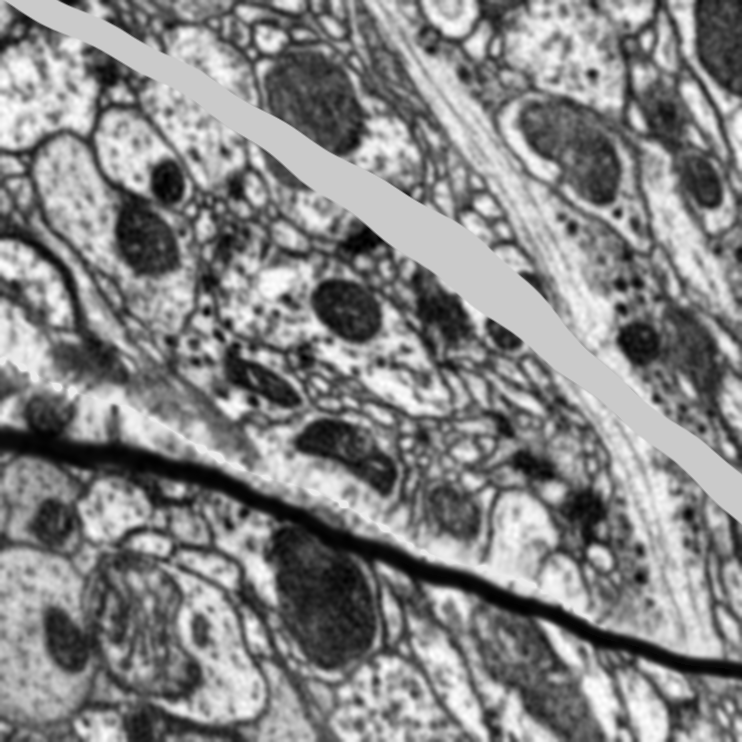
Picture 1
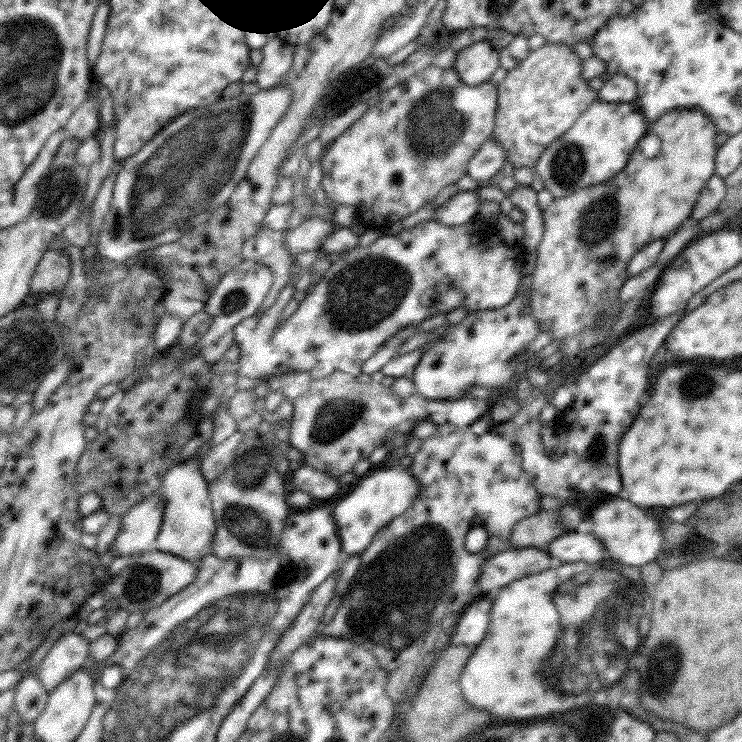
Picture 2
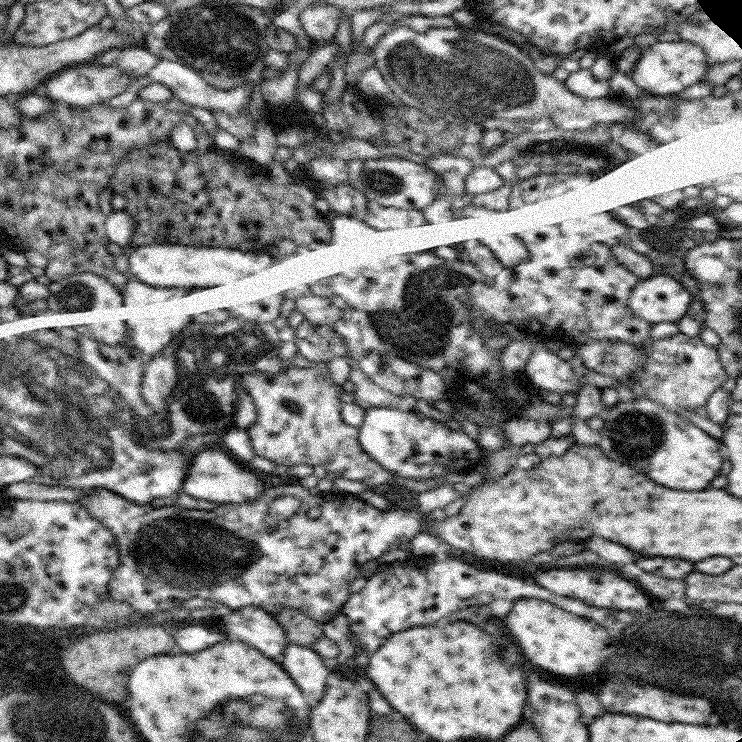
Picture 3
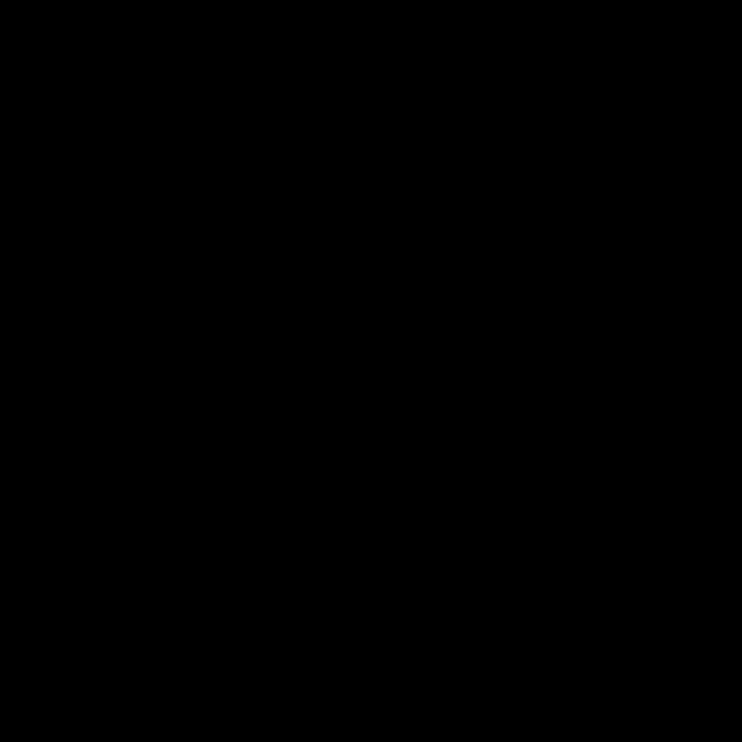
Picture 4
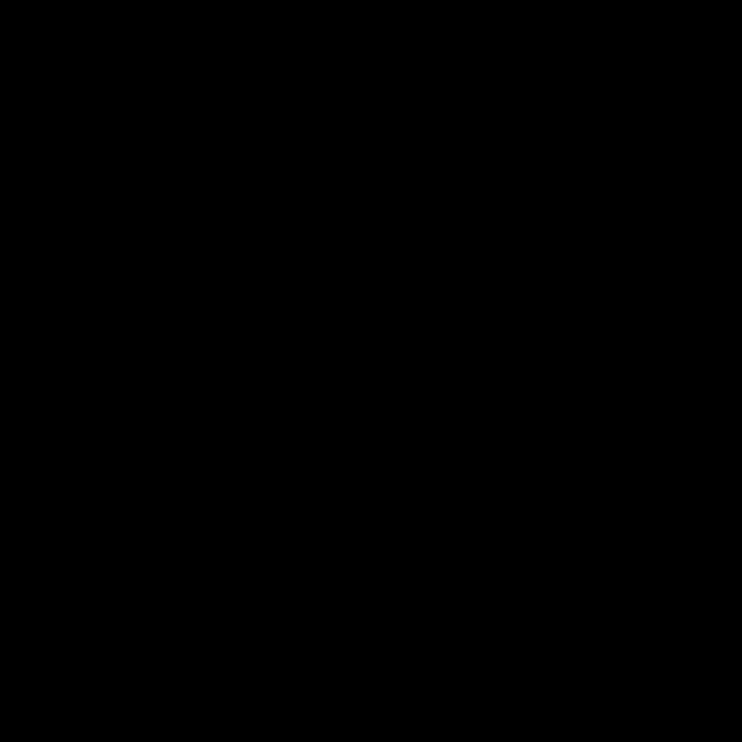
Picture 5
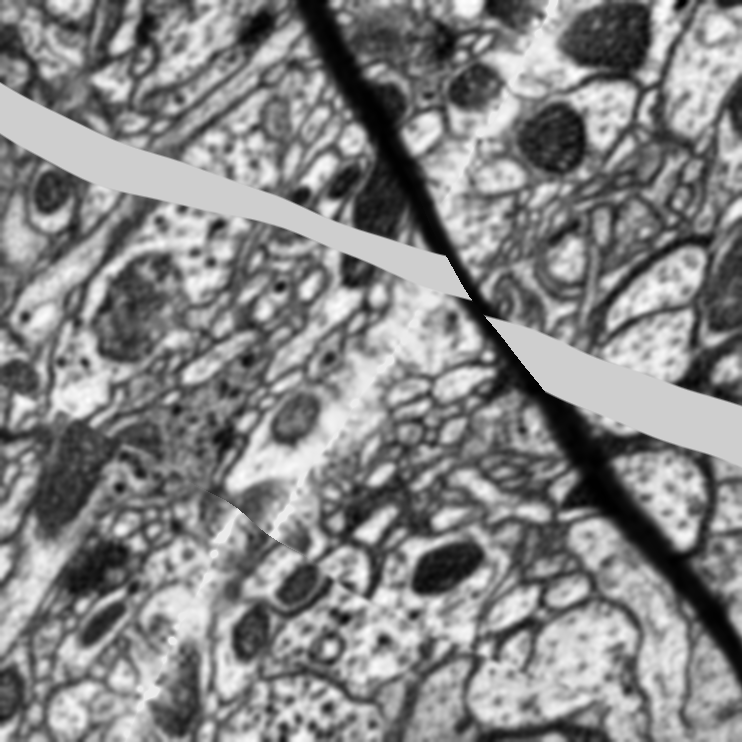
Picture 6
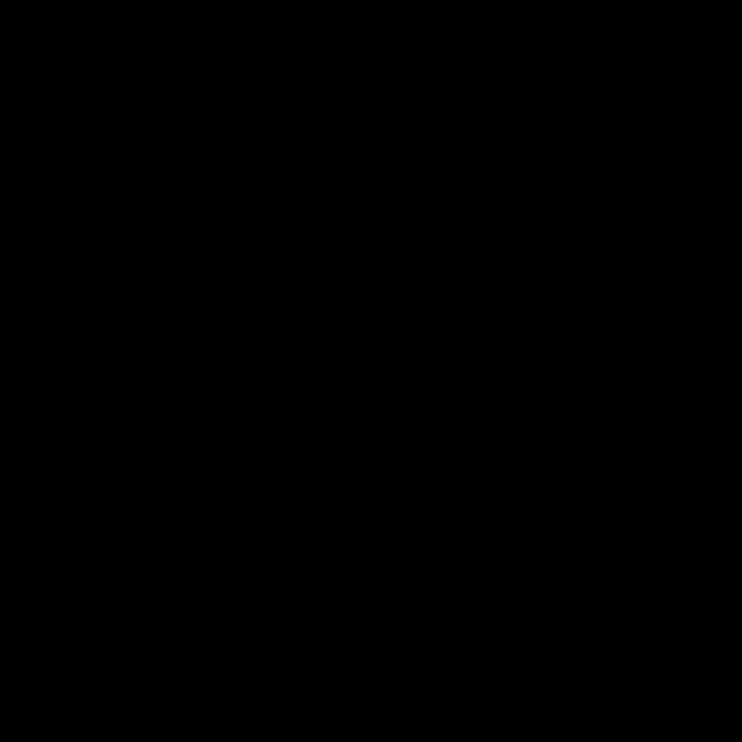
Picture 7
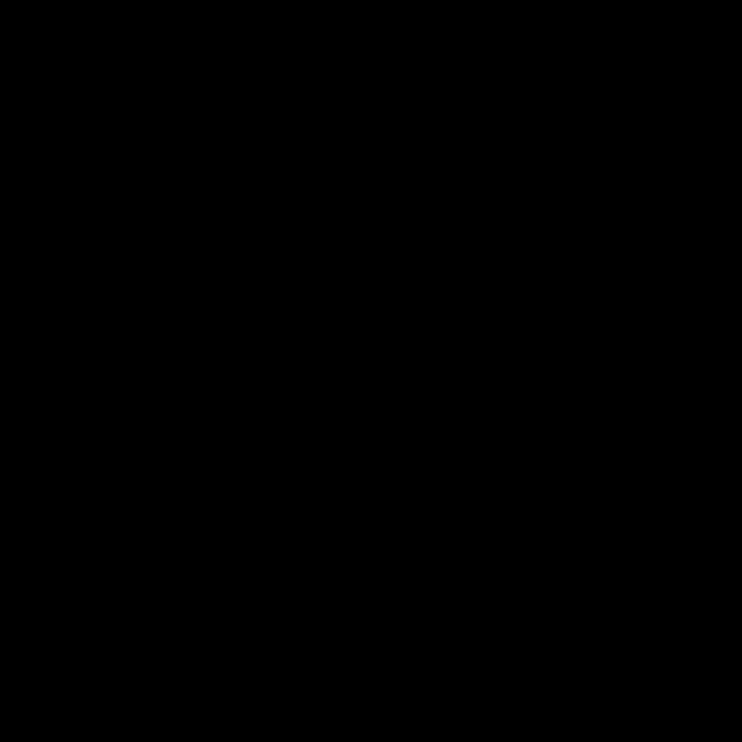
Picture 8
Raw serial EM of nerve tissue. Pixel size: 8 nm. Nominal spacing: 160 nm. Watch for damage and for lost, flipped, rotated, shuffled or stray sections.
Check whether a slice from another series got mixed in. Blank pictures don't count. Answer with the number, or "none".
none

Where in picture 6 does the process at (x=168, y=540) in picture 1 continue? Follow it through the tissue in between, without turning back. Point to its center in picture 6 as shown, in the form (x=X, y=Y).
(x=564, y=592)

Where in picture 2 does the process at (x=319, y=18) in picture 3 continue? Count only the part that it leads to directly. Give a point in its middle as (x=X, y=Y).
(x=54, y=270)

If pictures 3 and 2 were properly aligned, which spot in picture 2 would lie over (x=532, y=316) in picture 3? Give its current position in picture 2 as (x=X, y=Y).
(x=416, y=190)

